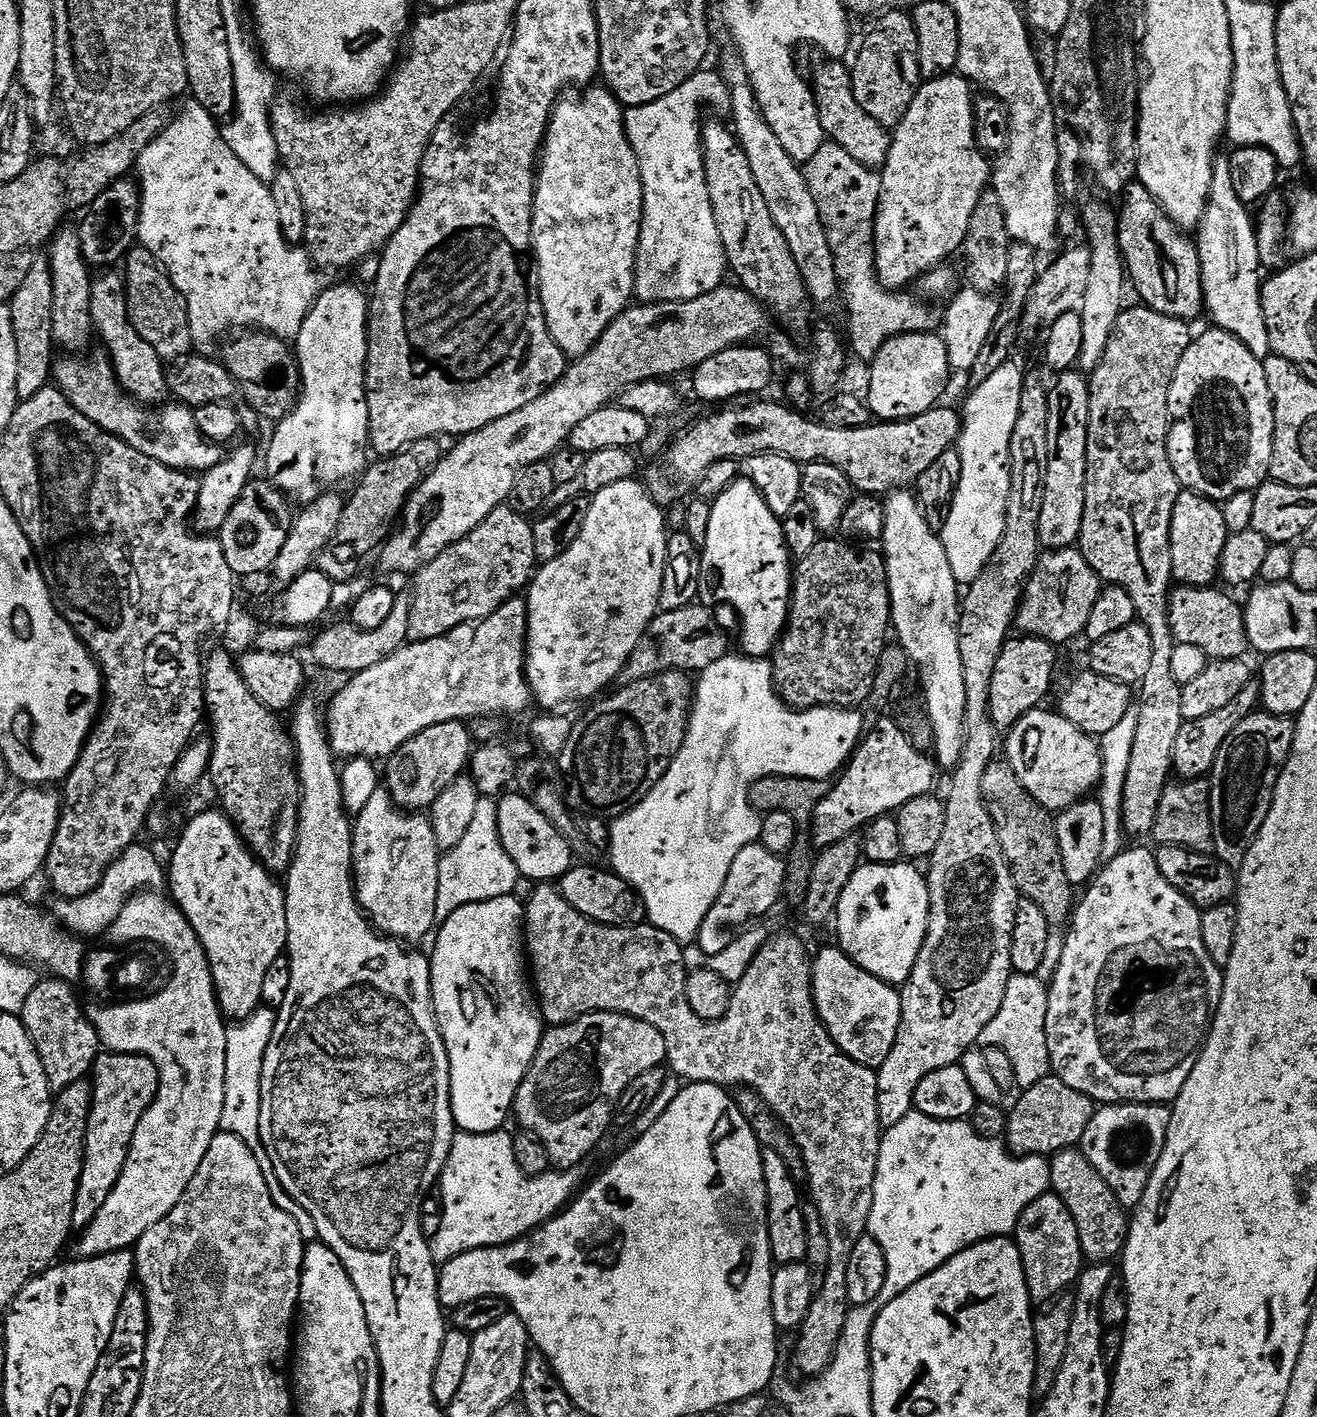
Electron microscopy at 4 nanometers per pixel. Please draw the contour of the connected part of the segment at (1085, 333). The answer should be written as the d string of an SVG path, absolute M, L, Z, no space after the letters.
M1096 202L1086 205L1084 212L1082 211L1084 234L1086 232L1088 236L1086 242L1091 248L1088 286L1079 311L1082 320L1082 350L1078 366L1086 374L1091 374L1101 364L1106 346L1115 332L1117 318L1124 310L1121 300L1124 284L1126 286L1126 271L1119 248L1115 218L1114 212L1111 213Z

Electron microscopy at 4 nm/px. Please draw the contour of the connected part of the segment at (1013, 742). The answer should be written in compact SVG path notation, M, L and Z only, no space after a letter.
M1044 709L1029 711L1007 731L1005 757L1024 789L1042 807L1061 812L1089 793L1090 776L1103 775L1103 756L1093 737L1058 712Z

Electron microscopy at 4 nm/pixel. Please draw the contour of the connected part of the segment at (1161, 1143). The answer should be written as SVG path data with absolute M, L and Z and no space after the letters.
M1129 1102L1097 1107L1090 1126L1086 1126L1086 1134L1080 1140L1079 1147L1124 1209L1140 1207L1152 1172L1158 1166L1158 1158L1162 1158L1171 1123L1172 1110L1168 1104Z

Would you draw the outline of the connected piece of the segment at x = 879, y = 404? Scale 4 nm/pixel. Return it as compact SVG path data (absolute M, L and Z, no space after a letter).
M931 332L906 333L888 340L870 363L870 370L872 377L868 380L866 403L871 415L880 422L909 420L937 407L941 403L940 395L943 394L944 387L948 384L948 376L952 372L943 336Z

